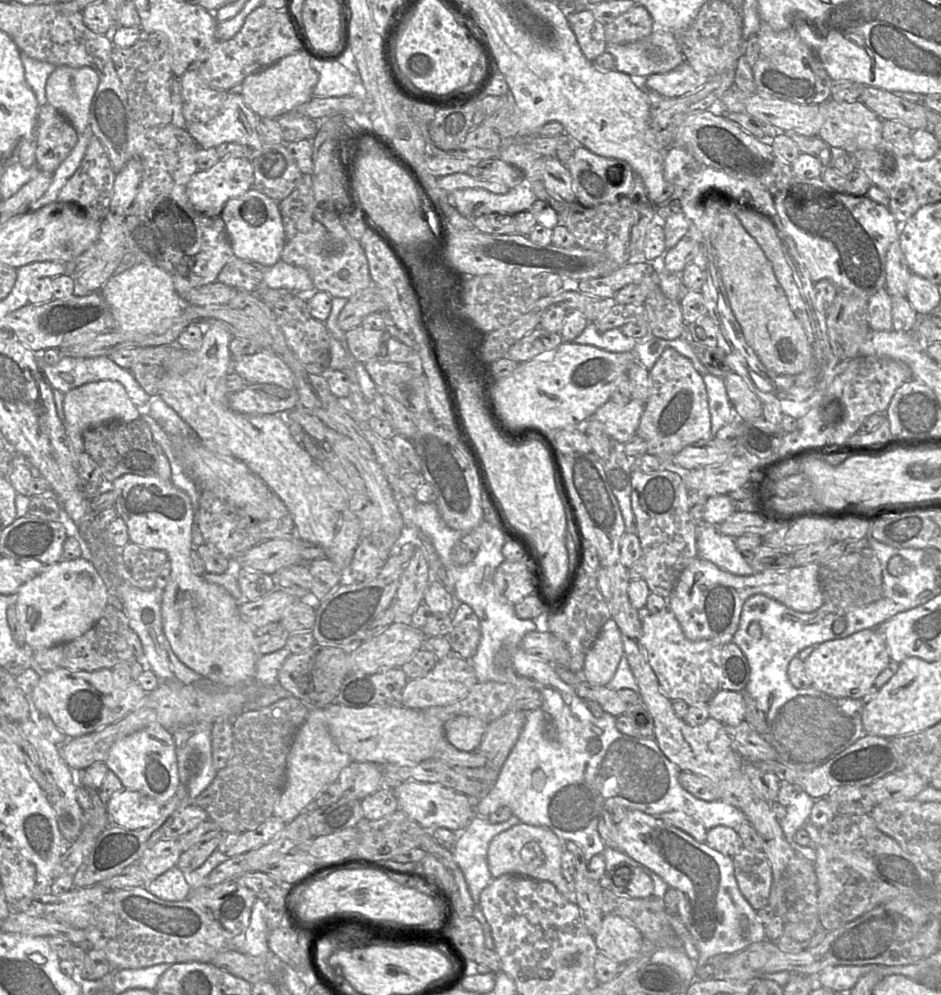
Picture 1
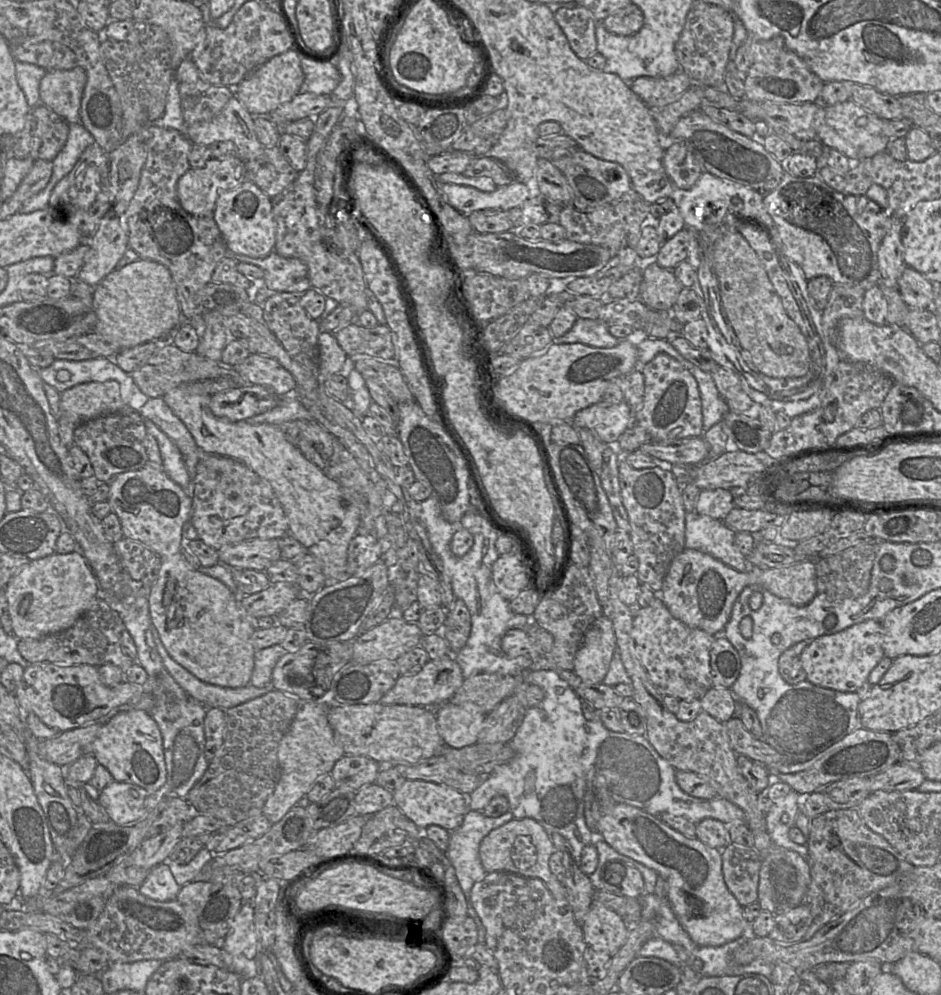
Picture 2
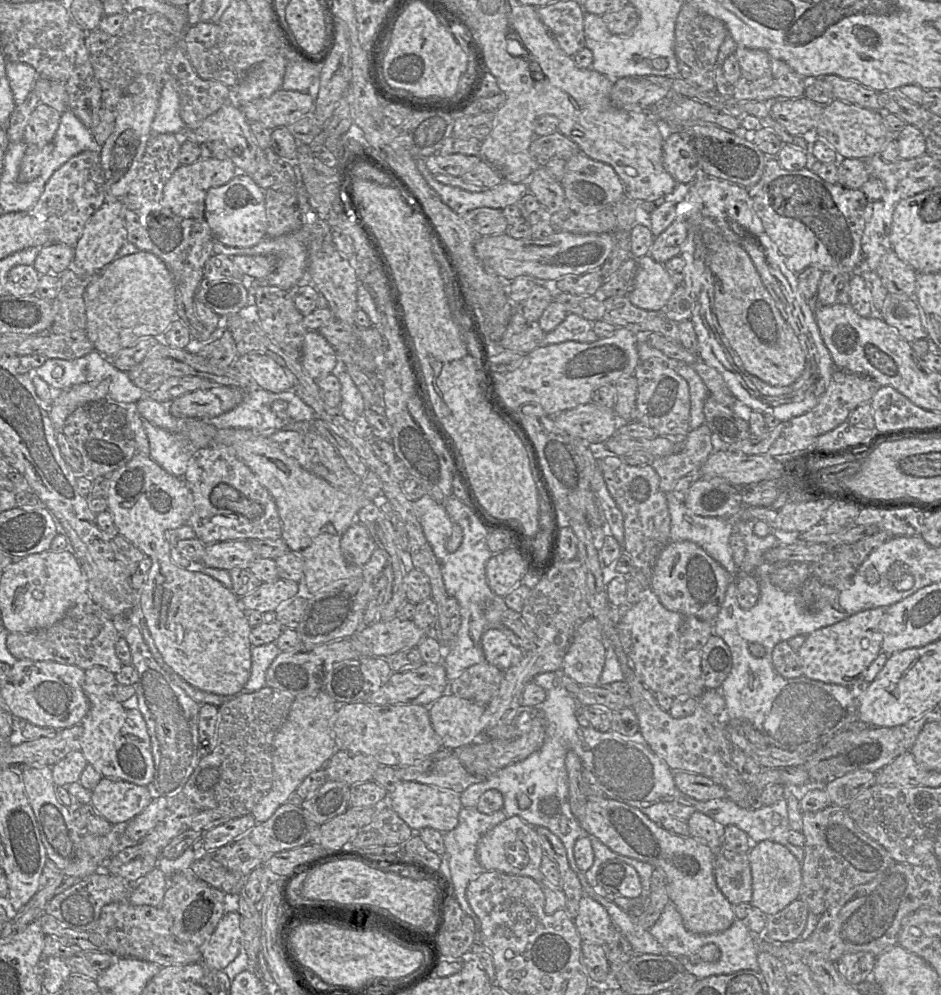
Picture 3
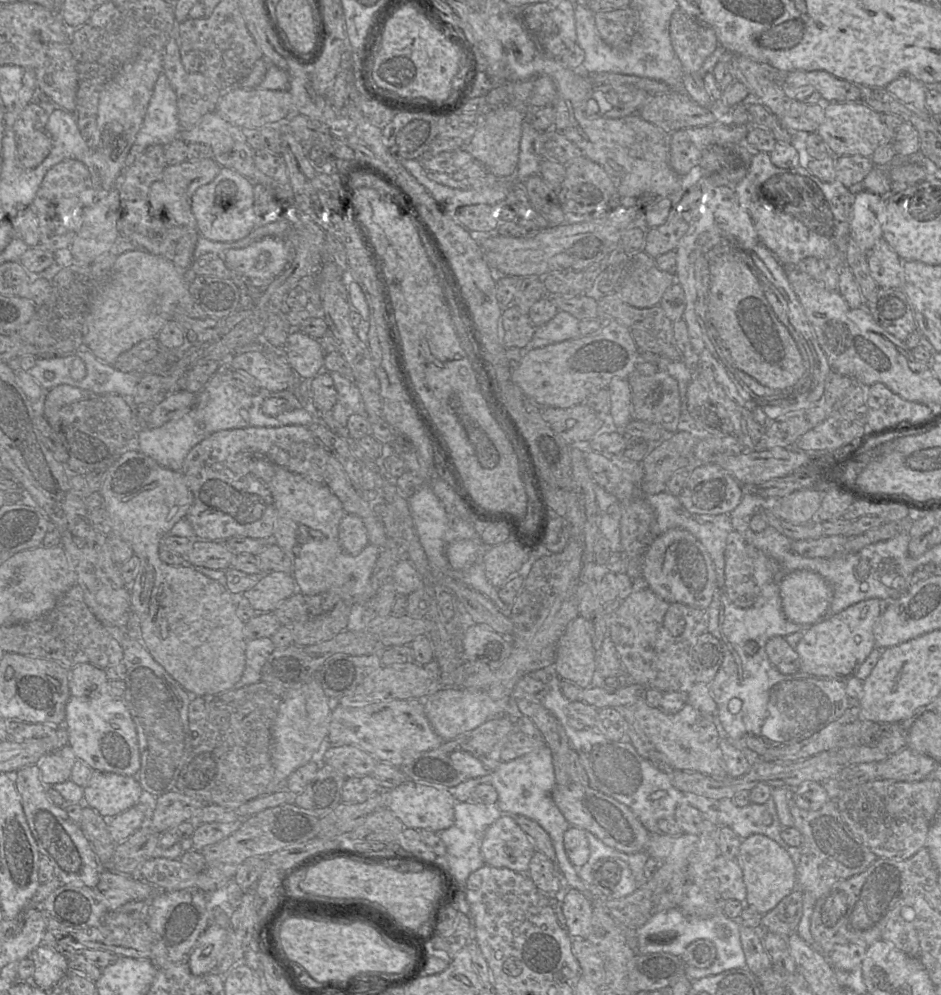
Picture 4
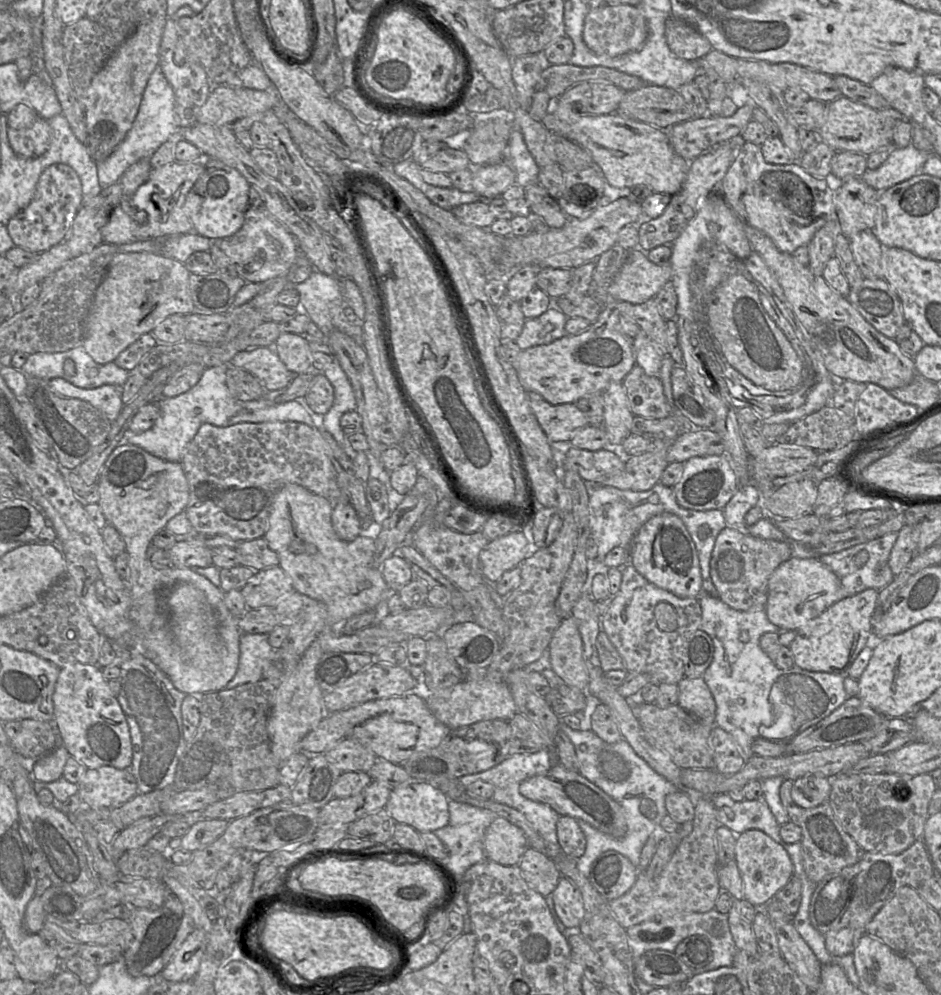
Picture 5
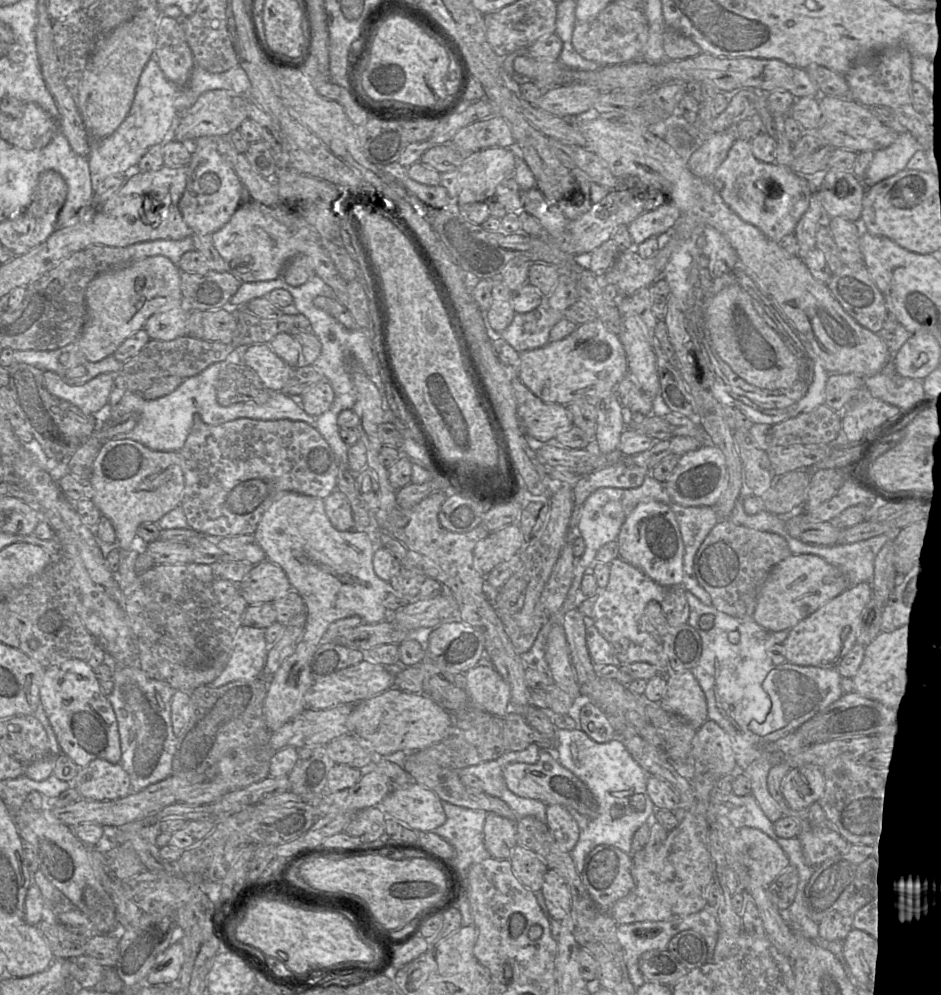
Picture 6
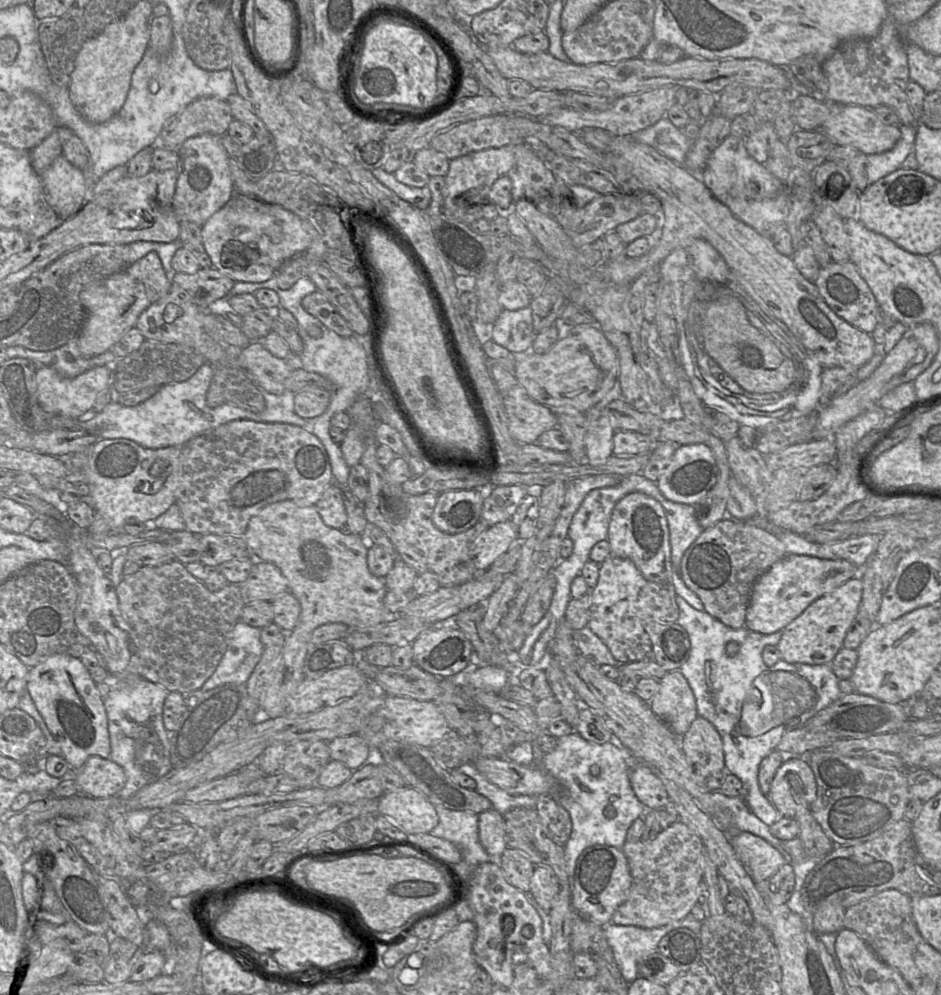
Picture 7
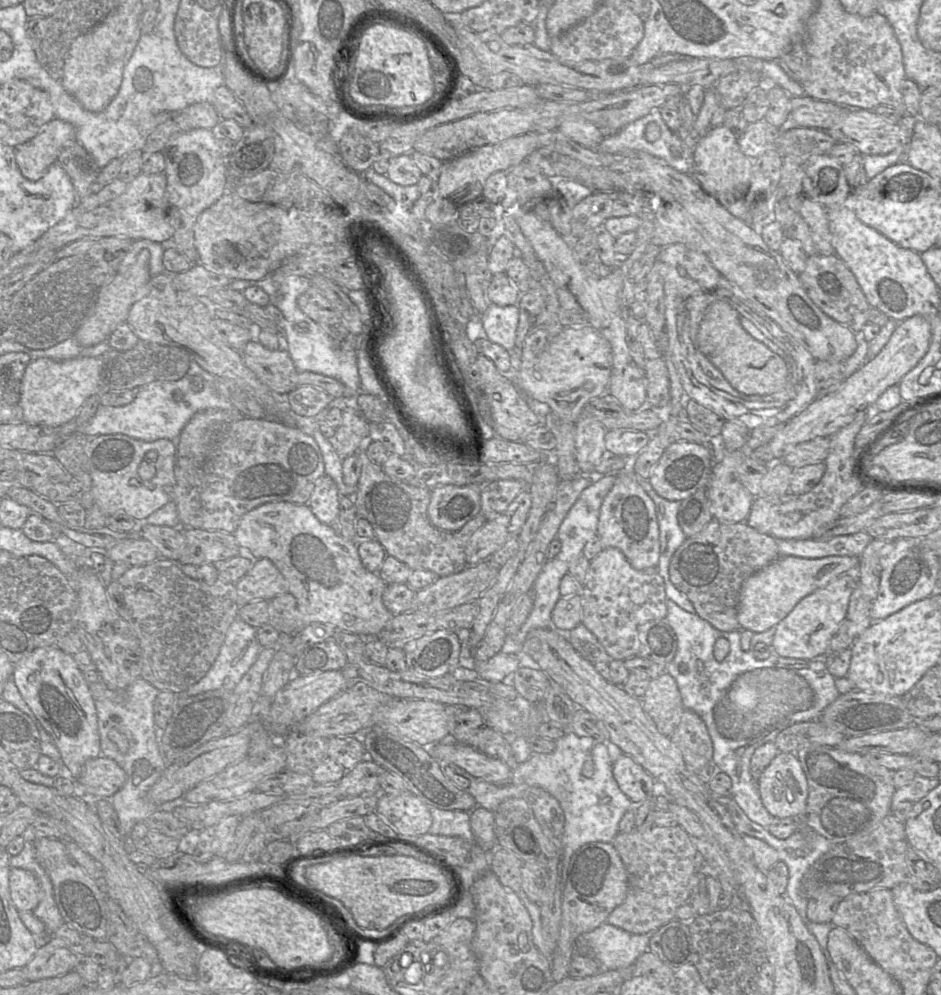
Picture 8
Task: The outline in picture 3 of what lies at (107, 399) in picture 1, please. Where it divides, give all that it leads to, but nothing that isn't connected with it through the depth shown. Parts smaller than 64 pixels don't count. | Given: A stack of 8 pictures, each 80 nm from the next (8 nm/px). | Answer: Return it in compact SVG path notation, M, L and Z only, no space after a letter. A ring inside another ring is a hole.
M106 379L96 386L83 383L55 391L54 399L50 407L48 407L48 414L53 423L55 432L63 432L66 419L77 407L106 399L110 383L110 379Z

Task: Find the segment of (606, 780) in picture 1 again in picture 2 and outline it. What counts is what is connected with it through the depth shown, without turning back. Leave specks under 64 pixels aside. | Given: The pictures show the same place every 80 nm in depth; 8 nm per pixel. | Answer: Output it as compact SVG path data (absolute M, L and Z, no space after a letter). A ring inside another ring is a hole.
M570 704L569 709L555 708L553 711L544 711L540 707L528 708L524 719L516 731L514 737L509 742L515 752L514 757L507 763L497 767L467 798L469 811L465 814L462 825L450 832L449 845L446 856L455 870L459 885L464 893L468 916L471 917L478 929L478 941L487 945L486 928L473 907L471 901L471 891L477 882L481 882L487 875L482 866L479 848L482 840L493 830L510 822L513 819L530 818L537 821L547 833L558 833L563 836L573 850L573 857L579 861L582 850L586 845L594 844L599 855L599 862L596 870L589 878L596 891L601 890L601 873L603 865L607 861L622 860L634 868L638 869L643 876L645 892L654 894L654 889L658 874L643 865L642 863L626 857L608 843L601 839L600 834L592 832L585 820L585 795L589 789L595 795L598 809L602 816L617 804L627 804L636 807L652 816L660 819L663 813L675 816L683 816L694 824L703 819L712 818L726 825L745 822L745 813L735 804L724 798L705 800L695 798L685 793L676 782L676 770L665 759L663 759L645 736L629 735L626 733L612 732L598 721L588 721L585 719L581 705ZM502 795L508 799L509 811L499 817L491 818L485 816L482 811L495 796Z

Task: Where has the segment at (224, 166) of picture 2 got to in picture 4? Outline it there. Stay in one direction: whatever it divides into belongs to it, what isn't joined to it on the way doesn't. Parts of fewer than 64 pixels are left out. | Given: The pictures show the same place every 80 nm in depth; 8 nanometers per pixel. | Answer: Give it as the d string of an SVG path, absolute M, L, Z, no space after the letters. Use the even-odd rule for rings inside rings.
M213 158L167 166L161 178L150 187L149 203L152 214L161 216L166 225L197 228L197 221L192 211L192 196L199 187L214 180L221 169L222 167Z

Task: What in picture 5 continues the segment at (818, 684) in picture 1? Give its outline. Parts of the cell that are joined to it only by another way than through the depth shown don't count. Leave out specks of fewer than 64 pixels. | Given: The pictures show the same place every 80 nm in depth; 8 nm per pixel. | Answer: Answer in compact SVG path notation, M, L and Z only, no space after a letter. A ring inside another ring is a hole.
M865 589L853 596L845 597L814 619L809 620L796 630L796 636L789 649L792 652L794 665L808 671L840 674L848 677L847 672L858 654L866 647L867 640L872 633L871 617L876 606L878 590Z

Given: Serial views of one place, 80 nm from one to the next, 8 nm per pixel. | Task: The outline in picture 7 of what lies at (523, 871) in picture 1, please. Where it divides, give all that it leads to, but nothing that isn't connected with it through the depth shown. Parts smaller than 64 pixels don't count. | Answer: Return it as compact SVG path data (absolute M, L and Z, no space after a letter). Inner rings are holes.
M494 809L478 814L478 835L485 851L499 859L507 848L504 816Z

